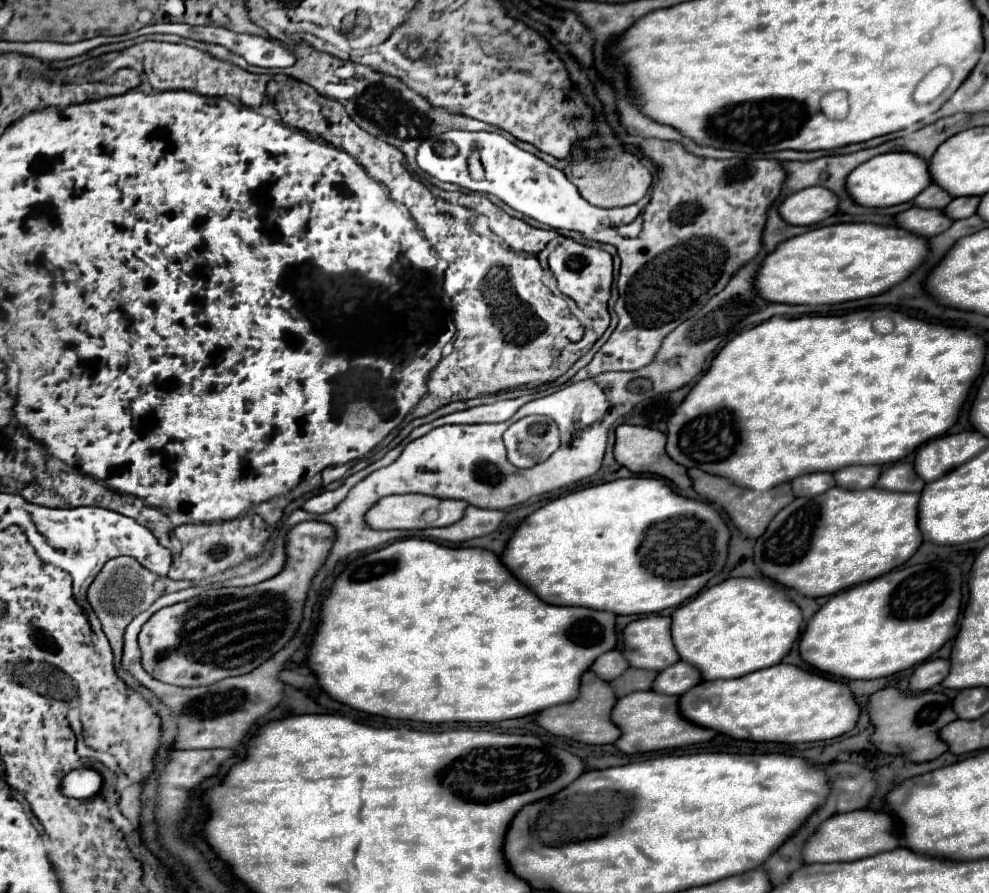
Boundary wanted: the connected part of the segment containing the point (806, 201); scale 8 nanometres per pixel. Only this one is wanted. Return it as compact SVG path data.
M809 187L789 195L779 211L781 217L791 225L815 225L837 213L839 199L825 187Z

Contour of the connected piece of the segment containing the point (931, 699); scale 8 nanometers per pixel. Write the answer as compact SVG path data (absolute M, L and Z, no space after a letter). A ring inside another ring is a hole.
M887 687L887 689L881 689L877 693L873 693L869 697L869 711L871 711L871 721L875 725L875 735L873 735L873 745L879 749L879 751L885 751L889 753L889 749L893 751L903 751L905 757L909 757L911 761L933 761L937 759L939 755L943 755L947 751L947 743L939 739L939 731L941 727L945 727L947 723L955 721L957 715L955 715L955 709L951 707L951 699L945 695L945 693L933 693L933 691L927 691L927 693L915 693L915 695L907 695L895 687Z

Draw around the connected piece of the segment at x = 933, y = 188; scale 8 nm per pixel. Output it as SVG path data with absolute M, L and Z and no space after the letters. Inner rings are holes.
M933 183L925 191L921 191L913 199L913 203L919 205L919 207L939 207L939 209L943 209L943 207L947 207L947 203L951 203L951 199L953 197L943 187L939 187L939 185Z

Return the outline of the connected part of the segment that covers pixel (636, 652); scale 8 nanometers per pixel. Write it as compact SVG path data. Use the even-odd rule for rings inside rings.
M647 615L629 623L623 631L625 659L631 667L663 671L679 661L679 653L671 643L671 619L663 615Z

